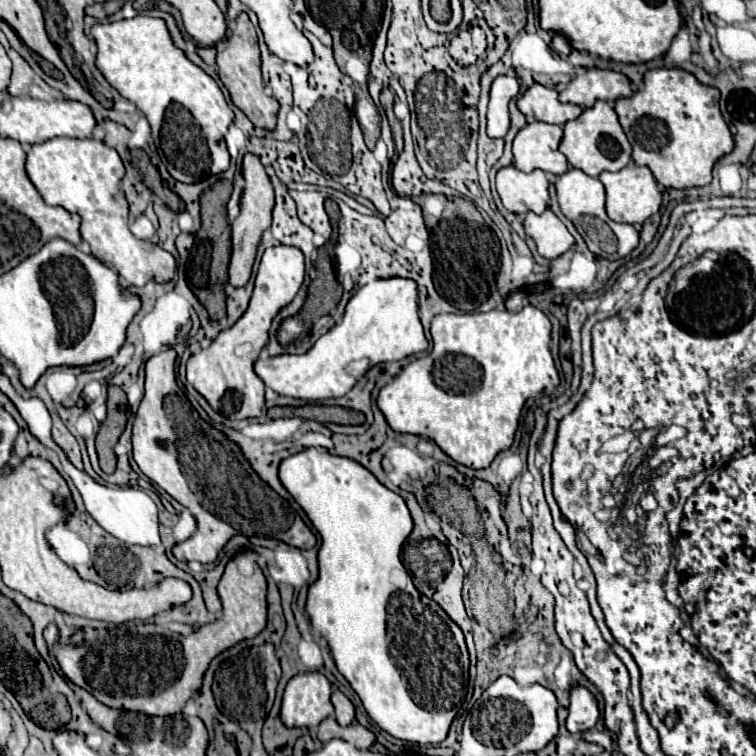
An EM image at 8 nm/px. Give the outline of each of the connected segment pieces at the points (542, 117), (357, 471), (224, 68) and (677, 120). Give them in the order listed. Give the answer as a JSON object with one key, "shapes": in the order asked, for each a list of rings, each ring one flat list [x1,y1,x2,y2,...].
{"shapes":[[[534,83,520,99,518,109,530,119,530,121,546,121,554,125,564,125,570,119,576,119,582,109,572,103,560,103,556,89,544,87,540,83]],[[314,447,304,449,296,455,290,455,288,459,282,461,280,465,280,481,284,483,284,487,288,489,288,493,296,499,296,503,306,511,308,519,312,521,312,525,316,527,316,531,322,537,322,545,318,551,318,563,320,563,320,575,318,581,314,585,310,585,308,591,308,601,306,601,306,613,310,617,310,625,314,631,318,631,330,647,330,653,334,657,334,663,338,667,338,671,344,675,344,679,352,685,352,689,356,691,356,695,360,697,364,709,368,711,368,715,372,717,372,721,388,731,392,737,402,739,402,741,412,741,412,743,420,743,420,745,438,745,446,739,450,723,454,719,454,715,458,713,460,707,460,699,466,697,468,693,468,651,466,651,466,643,464,643,464,635,462,629,436,605,432,603,432,599,420,595,408,575,408,571,404,569,402,561,400,561,400,551,402,551,402,543,406,541,406,537,410,535,414,523,412,517,408,513,408,507,404,503,404,499,400,495,396,495,394,491,386,489,366,467,362,467,358,461,348,459,348,457,340,457,340,455,332,455,328,451,318,451]],[[240,13,238,19,232,25,230,37,226,41,226,49,218,51,218,77,224,83,224,87,228,89,232,103,246,113,246,117,256,125,256,127,264,127,264,129,274,129,276,127,276,113,278,113,278,101,268,97,264,93,264,83,262,83,262,75,256,75,256,67,260,67,260,53,258,53,258,37,256,37,256,29,250,23,246,13]],[[656,67,644,73,644,87,616,101,620,125,632,145,632,159,648,167,666,189,702,187,712,181,714,163,732,151,732,133,718,109,720,91,702,85,678,67]]]}

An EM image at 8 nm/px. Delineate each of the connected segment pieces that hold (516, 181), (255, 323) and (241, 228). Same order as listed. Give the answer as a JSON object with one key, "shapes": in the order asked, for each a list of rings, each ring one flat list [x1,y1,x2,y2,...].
{"shapes":[[[514,165,502,167,496,175,496,189,504,207,516,215,528,211,544,213,548,209,548,179,544,171,534,169,532,173,522,173]],[[278,245,264,251,260,269,256,275,256,287,248,305,248,311,234,323,234,327,222,331,208,349,192,355,186,365,188,383,212,405,212,409,228,419,260,417,264,407,264,383,254,373,254,363,268,343,268,329,272,317,288,305,298,293,304,281,304,255,296,247]],[[252,153,244,155,242,173,246,179,246,187,244,187,242,201,240,201,240,215,232,223,232,261,230,261,230,271,228,271,230,285,234,285,234,287,242,287,250,279,252,265,254,265,256,251,258,251,258,243,260,243,262,233,272,225,272,207,274,207,272,183,266,175,264,165,260,163,260,159,256,155,252,155]]]}

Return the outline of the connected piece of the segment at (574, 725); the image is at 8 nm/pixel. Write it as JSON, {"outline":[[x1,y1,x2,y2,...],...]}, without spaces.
{"outline":[[574,685,570,689,570,707,568,707,566,729,570,733,584,733,592,729,600,717,598,701,592,691,584,685]]}

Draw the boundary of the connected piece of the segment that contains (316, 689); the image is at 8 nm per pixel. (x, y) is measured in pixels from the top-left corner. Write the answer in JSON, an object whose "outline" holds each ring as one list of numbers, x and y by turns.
{"outline":[[322,673,294,675,284,691,280,719,286,727,318,727,334,713,330,683]]}

